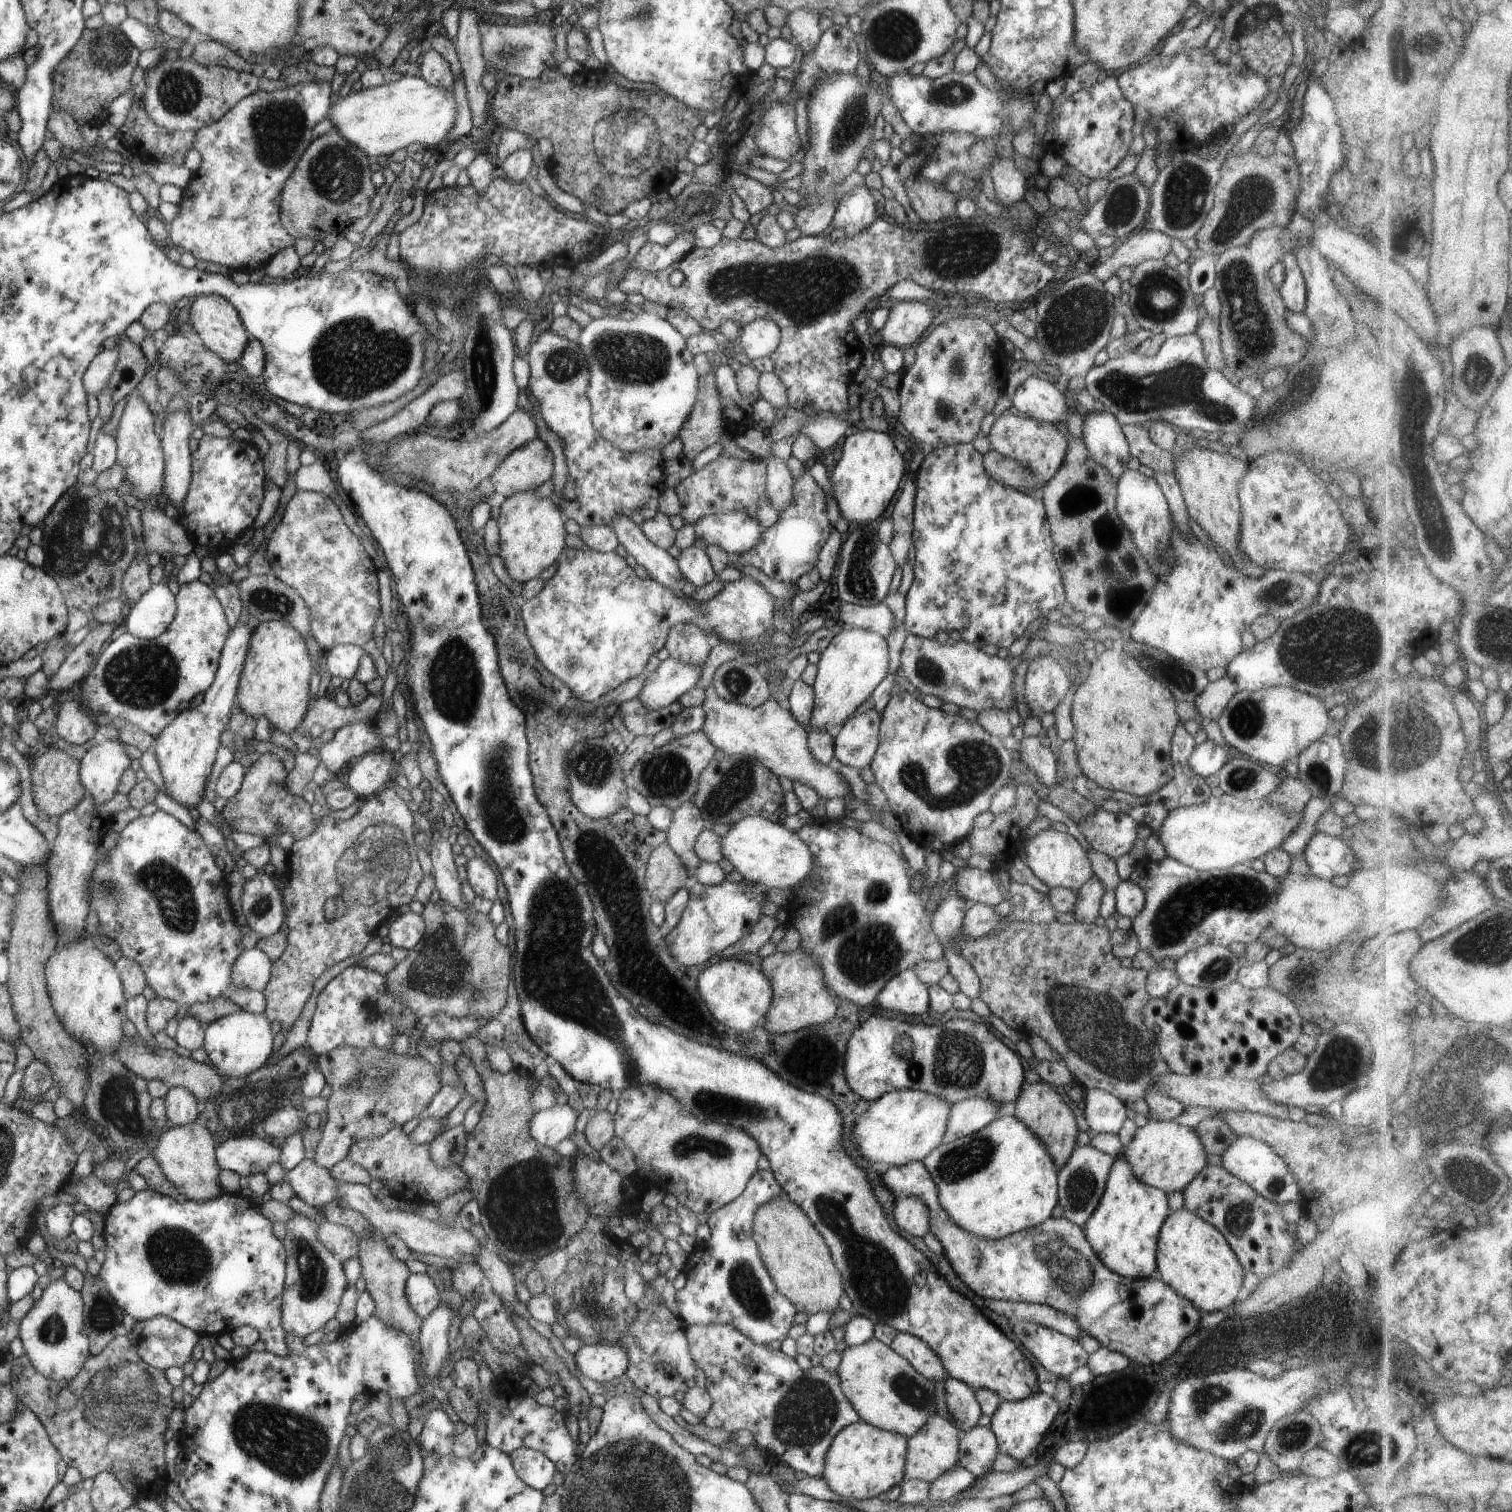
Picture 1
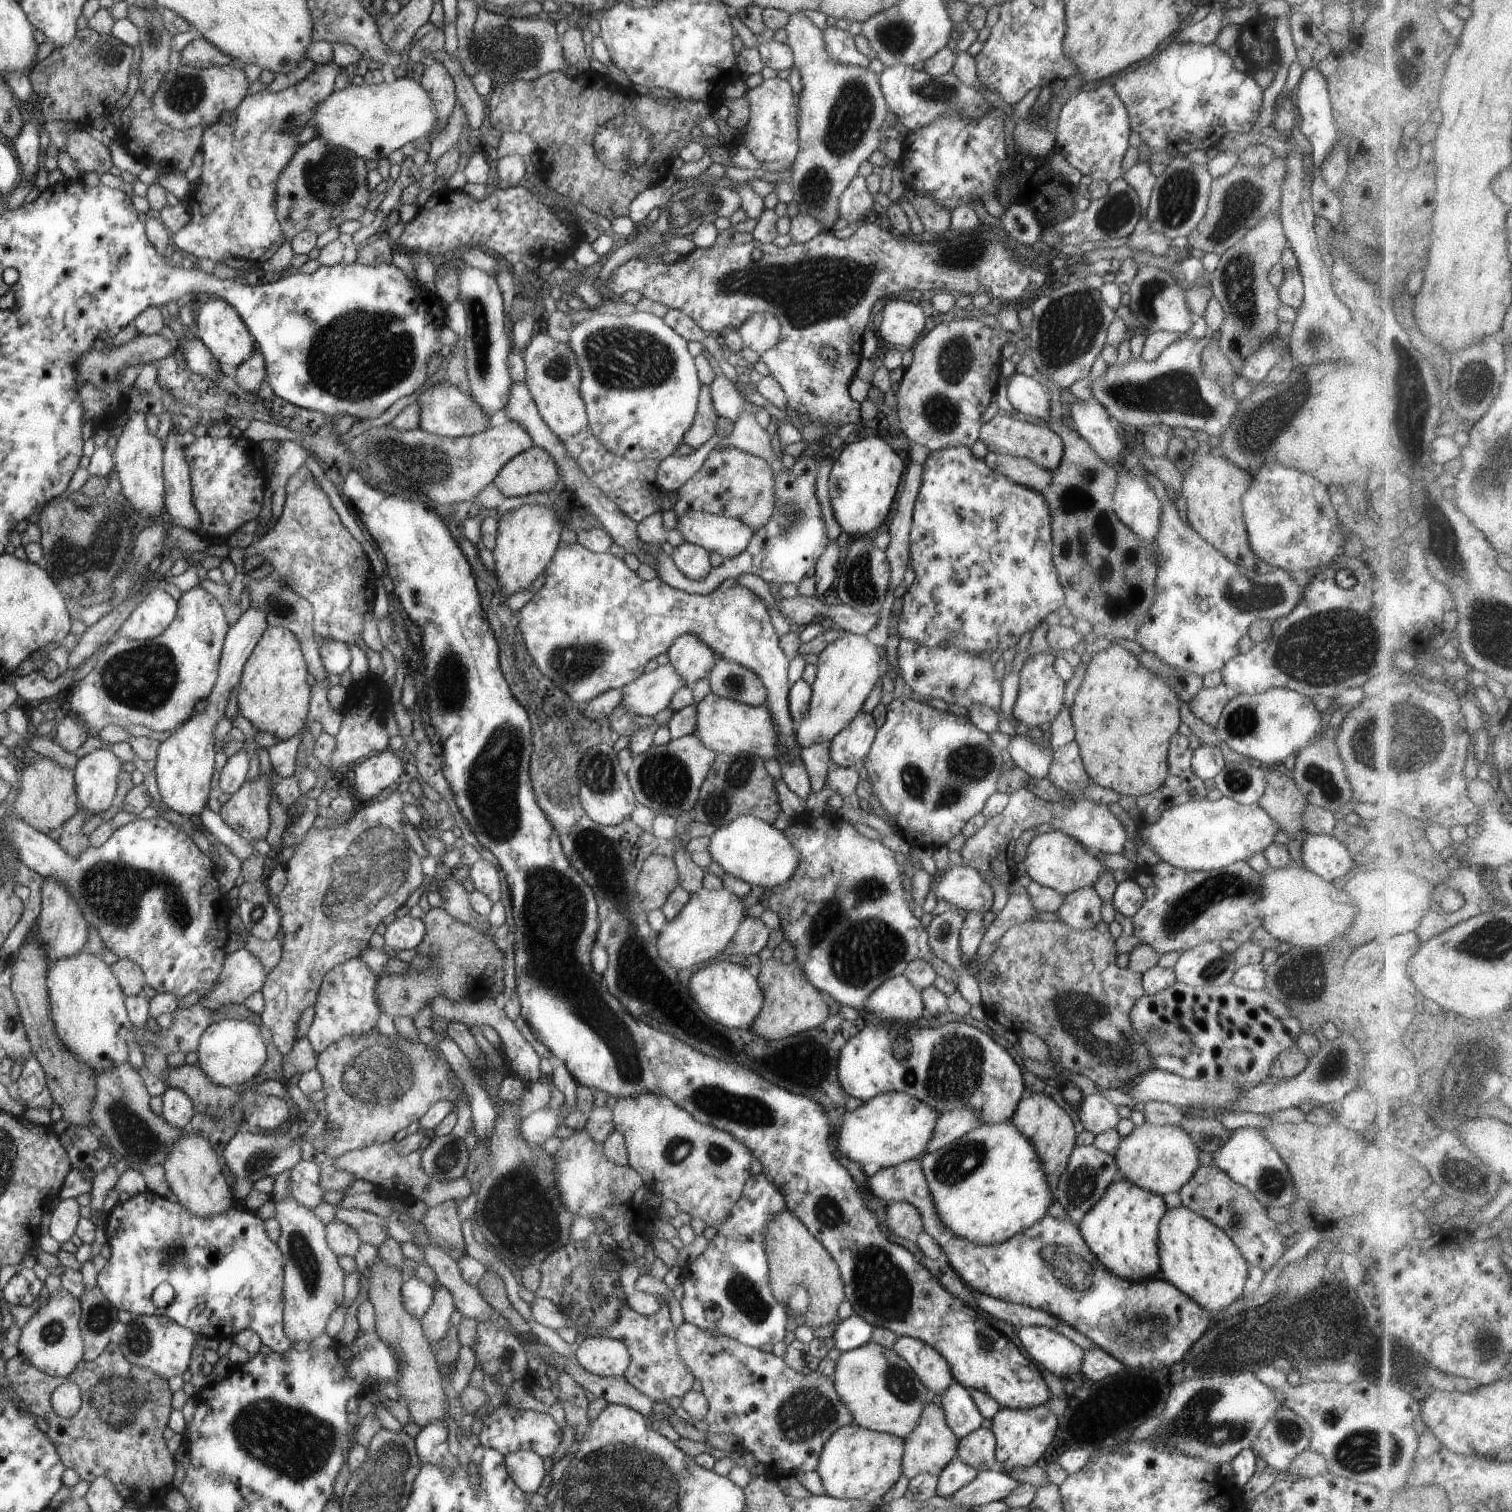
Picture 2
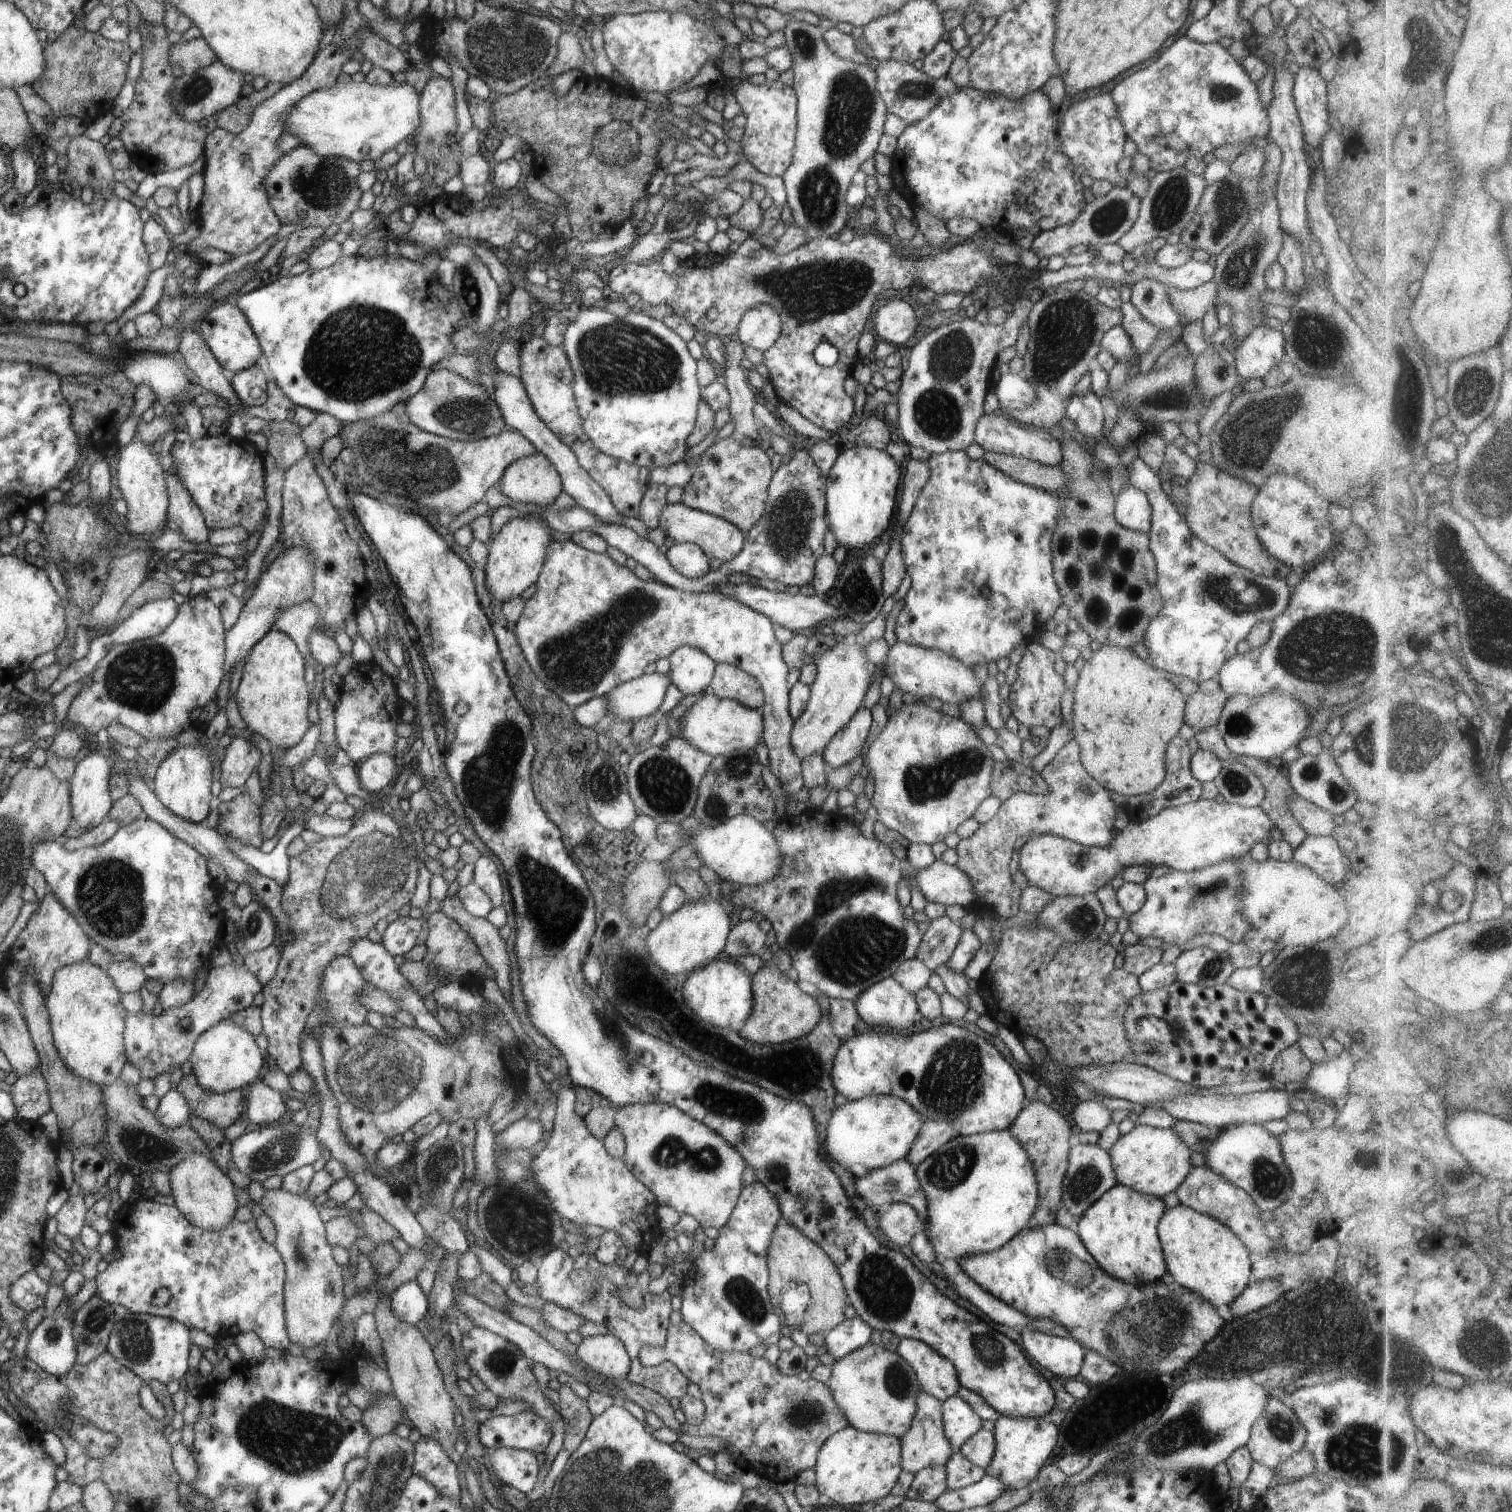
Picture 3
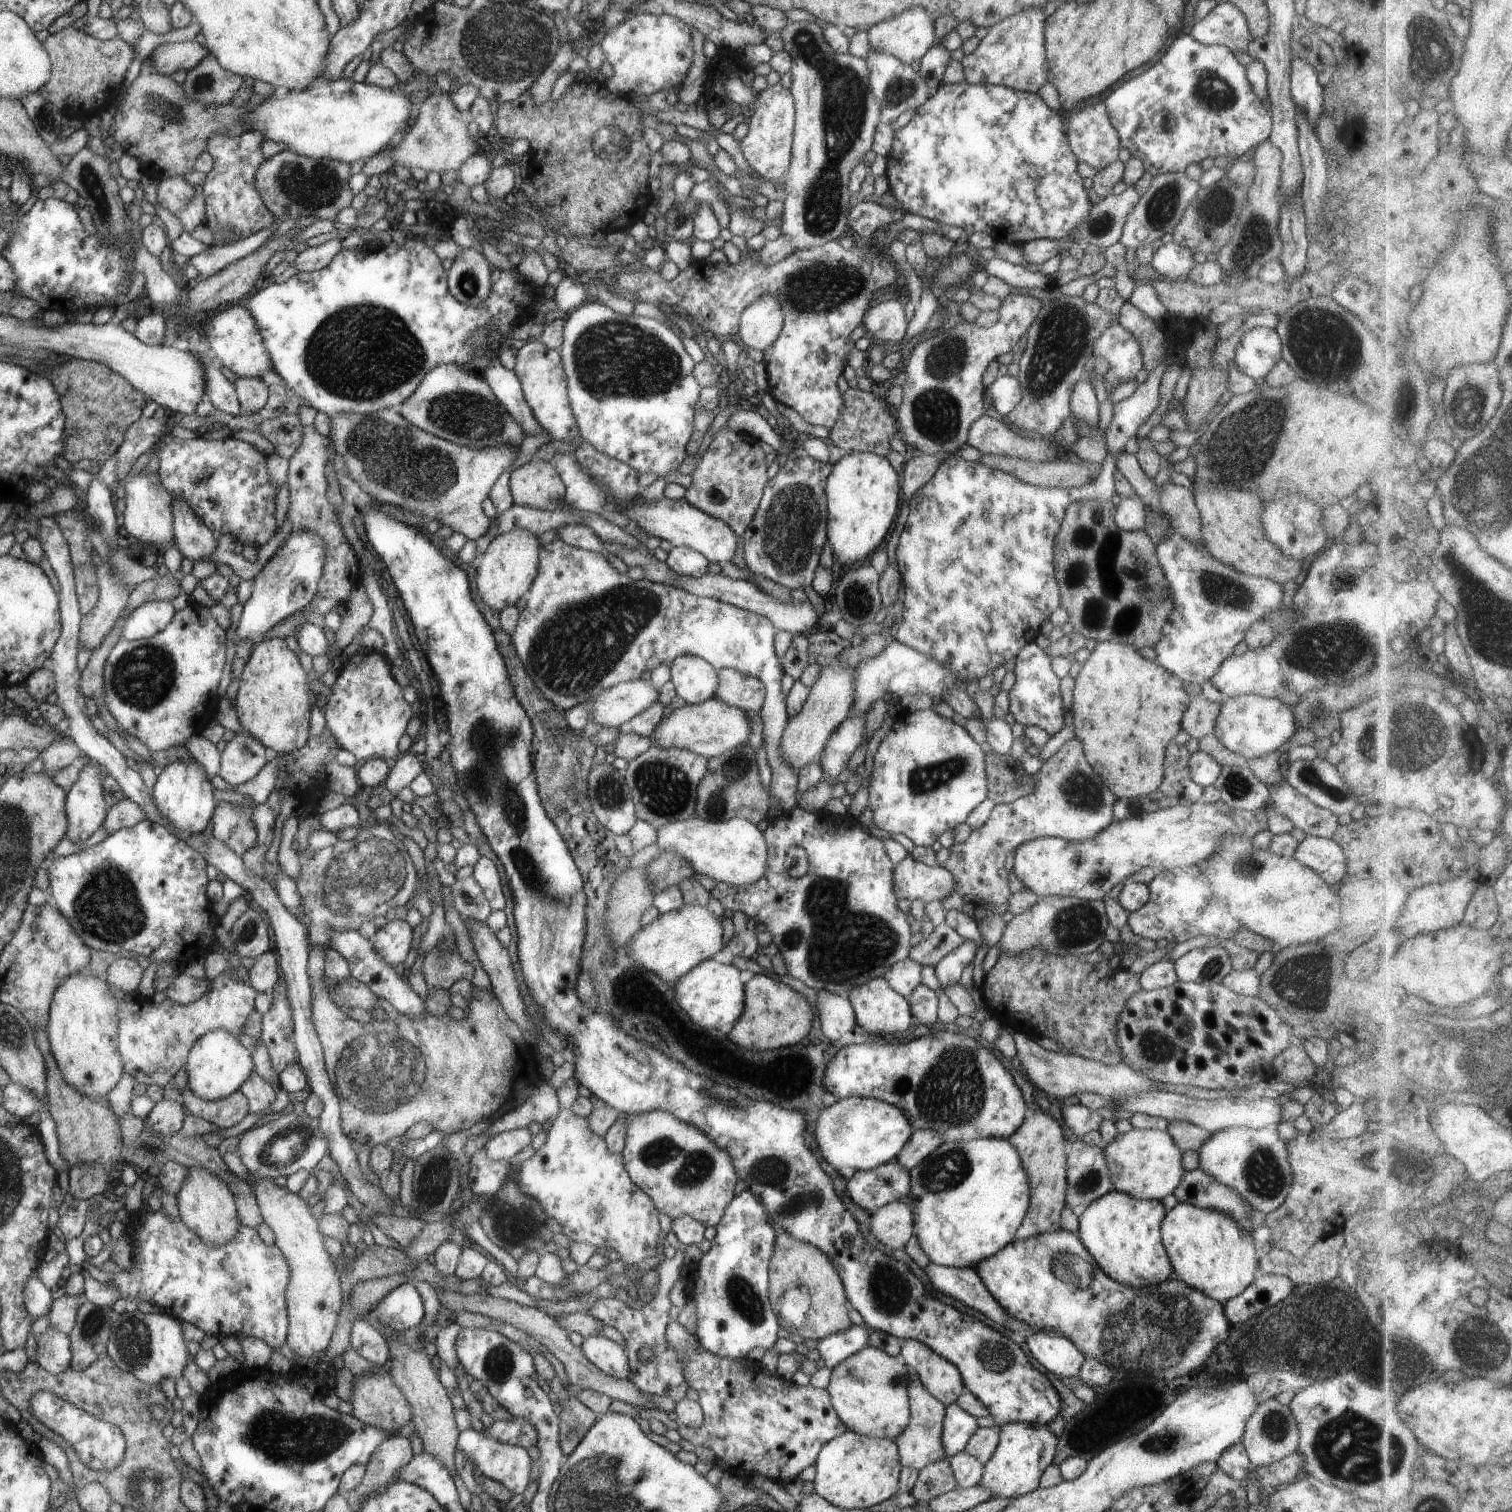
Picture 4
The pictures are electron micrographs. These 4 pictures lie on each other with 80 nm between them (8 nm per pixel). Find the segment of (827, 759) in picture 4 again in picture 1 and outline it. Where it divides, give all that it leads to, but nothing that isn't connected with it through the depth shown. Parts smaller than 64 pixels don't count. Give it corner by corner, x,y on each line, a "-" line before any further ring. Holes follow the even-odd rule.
872,708
860,716
848,718
834,738
836,760
858,771
870,766
880,746
880,724
882,716

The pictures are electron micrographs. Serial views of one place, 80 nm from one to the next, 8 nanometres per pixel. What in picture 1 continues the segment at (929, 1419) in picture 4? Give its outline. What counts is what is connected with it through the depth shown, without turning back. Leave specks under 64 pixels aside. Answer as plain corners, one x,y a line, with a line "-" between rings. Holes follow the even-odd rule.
934,1413
930,1415
926,1424
916,1434
907,1438
908,1450
905,1458
903,1480
920,1479
932,1482
942,1473
958,1465
958,1449
960,1444
958,1432
959,1430
949,1420
940,1416
940,1414

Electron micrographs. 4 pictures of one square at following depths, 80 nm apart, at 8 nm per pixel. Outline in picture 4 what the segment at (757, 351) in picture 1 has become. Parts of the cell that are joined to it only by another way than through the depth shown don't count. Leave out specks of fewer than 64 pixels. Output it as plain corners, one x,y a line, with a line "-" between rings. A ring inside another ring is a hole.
764,295
751,302
740,315
739,334
748,348
765,351
780,334
784,317
779,298

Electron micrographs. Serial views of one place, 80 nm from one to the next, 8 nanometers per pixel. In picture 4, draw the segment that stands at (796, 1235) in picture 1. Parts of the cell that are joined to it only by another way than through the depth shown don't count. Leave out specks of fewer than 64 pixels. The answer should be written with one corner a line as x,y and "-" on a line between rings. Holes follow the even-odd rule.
779,1230
769,1262
769,1301
776,1316
780,1317
780,1312
786,1312
786,1308
781,1310
782,1304
786,1300
792,1300
792,1298
798,1300
798,1294
796,1294
798,1286
808,1288
810,1308
806,1318
807,1324
800,1326
800,1330
795,1331
797,1334
818,1342
828,1335
841,1333
853,1325
848,1317
848,1306
846,1306
848,1299
845,1295
844,1285
837,1270
830,1264
827,1254
815,1246
799,1241
783,1230

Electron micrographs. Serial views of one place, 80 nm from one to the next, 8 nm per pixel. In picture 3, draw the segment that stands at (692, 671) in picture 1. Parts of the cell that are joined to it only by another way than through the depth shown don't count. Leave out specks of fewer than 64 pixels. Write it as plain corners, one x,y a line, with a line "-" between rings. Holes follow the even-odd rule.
656,672
653,674
643,674
641,677
620,683
603,697
607,700
607,712
615,719
630,721
641,719
648,715
658,713
666,689
671,685
671,678
662,676

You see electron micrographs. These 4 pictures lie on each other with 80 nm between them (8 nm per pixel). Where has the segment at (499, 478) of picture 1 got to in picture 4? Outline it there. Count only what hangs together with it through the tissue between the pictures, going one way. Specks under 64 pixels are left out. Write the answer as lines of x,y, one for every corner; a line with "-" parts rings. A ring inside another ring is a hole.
533,459
514,470
509,478
513,501
545,511
564,508
565,481
556,469
550,461

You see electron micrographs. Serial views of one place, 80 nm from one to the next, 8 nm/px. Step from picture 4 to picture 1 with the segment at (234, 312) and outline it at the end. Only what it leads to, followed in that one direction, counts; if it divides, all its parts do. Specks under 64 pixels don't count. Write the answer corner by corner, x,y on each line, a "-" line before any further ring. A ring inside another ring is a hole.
200,294
190,306
186,318
190,326
196,330
204,346
226,362
237,362
246,346
249,345
250,335
237,314
237,308
224,296

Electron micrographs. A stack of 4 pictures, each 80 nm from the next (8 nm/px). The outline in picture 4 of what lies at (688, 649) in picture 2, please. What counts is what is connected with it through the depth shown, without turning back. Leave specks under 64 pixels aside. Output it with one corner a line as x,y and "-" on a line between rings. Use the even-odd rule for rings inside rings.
680,655
670,666
671,681
676,696
686,704
698,705
715,696
719,676
706,659
694,655

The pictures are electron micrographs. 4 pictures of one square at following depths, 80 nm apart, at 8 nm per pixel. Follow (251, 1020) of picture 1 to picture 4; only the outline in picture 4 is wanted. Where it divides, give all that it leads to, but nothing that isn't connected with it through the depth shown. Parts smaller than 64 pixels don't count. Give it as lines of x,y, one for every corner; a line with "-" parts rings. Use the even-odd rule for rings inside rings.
218,1029
201,1036
193,1045
186,1064
188,1074
186,1088
195,1097
207,1101
228,1098
238,1091
244,1082
252,1076
252,1070
254,1070
252,1056
250,1056
250,1050
246,1050
238,1042
239,1036
230,1034
224,1029

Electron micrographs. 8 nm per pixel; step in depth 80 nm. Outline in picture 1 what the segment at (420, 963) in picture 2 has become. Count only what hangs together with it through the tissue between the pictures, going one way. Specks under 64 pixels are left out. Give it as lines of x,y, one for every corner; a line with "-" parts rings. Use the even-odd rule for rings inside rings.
438,900
425,904
421,916
425,925
422,940
386,976
390,994
426,1021
434,1014
452,1018
472,1016
481,1025
498,1018
508,1002
512,954
494,936
497,929
489,914
456,910
448,902

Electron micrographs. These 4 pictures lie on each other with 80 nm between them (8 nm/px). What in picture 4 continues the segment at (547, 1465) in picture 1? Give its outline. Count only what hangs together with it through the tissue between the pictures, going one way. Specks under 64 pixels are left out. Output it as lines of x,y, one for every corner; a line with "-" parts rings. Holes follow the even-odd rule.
478,1426
462,1431
457,1445
463,1456
470,1458
473,1466
478,1468
484,1477
503,1484
512,1495
526,1494
526,1490
530,1490
532,1459
525,1448
494,1440
483,1433

